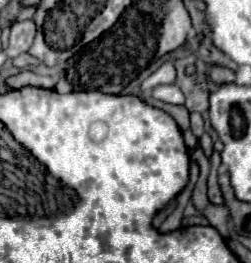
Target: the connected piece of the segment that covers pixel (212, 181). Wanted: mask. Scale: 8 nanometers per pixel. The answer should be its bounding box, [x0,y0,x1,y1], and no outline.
[209,151,223,205]

